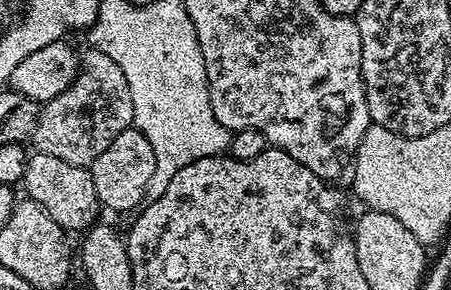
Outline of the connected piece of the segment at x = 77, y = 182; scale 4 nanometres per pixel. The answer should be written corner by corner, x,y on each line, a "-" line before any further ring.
33,152
22,183
24,188
26,187
25,194
34,203
41,205
52,217
52,221
68,233
85,232
99,220
98,211
100,212
102,206
89,168
69,165
68,161
62,161
60,157
54,157
52,154

